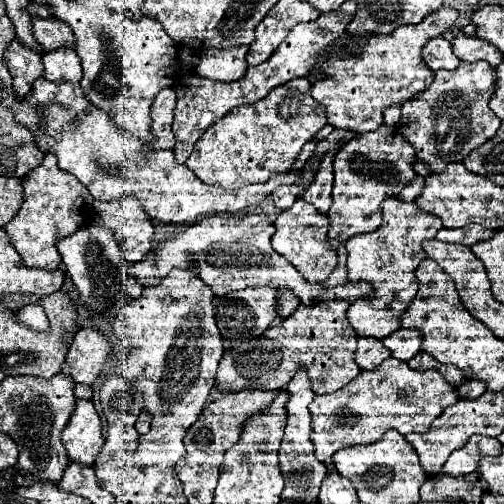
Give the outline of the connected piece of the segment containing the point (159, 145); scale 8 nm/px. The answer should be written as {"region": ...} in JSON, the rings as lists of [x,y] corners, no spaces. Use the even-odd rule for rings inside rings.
{"region":[[[163,88],[151,104],[151,134],[155,150],[171,150],[175,146],[175,136],[171,132],[175,108],[175,88]]]}

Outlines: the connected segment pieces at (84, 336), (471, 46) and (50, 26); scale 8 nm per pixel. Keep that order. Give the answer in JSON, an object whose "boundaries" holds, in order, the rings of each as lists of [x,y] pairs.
{"boundaries":[[[[81,328],[75,334],[73,346],[63,364],[63,374],[71,376],[75,382],[91,386],[95,378],[101,374],[107,356],[111,352],[109,340],[91,328]]],[[[467,34],[455,36],[453,52],[461,62],[485,60],[493,68],[499,66],[499,62],[503,62],[503,54],[495,46],[491,46],[489,42],[483,42],[479,36],[467,36]]],[[[33,16],[31,22],[33,22],[33,36],[43,50],[53,50],[65,44],[75,46],[75,36],[71,34],[71,28],[65,22],[61,22],[59,18]]]]}

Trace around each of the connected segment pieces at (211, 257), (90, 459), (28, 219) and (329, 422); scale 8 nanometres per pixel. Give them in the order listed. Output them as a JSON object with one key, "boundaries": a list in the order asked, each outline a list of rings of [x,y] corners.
{"boundaries":[[[[263,214],[259,216],[207,216],[201,218],[199,222],[191,224],[185,232],[179,232],[163,242],[159,242],[141,262],[133,264],[127,270],[127,276],[139,282],[143,288],[147,286],[157,286],[159,280],[163,280],[171,268],[197,268],[197,274],[207,286],[213,290],[215,296],[225,296],[227,292],[241,290],[245,286],[255,286],[255,284],[269,284],[273,288],[287,286],[291,288],[303,304],[313,304],[321,300],[347,300],[355,302],[355,298],[369,296],[371,288],[367,284],[355,282],[355,284],[345,284],[345,286],[335,286],[335,288],[323,288],[323,286],[311,286],[309,282],[303,282],[303,278],[293,270],[293,266],[275,250],[271,248],[271,236],[275,232],[275,226],[271,220]]],[[[91,400],[75,402],[75,412],[61,438],[71,462],[93,466],[97,454],[105,444],[105,438],[101,434],[101,418]]],[[[47,154],[45,160],[23,178],[23,188],[25,202],[15,214],[15,218],[5,226],[5,232],[9,234],[11,244],[21,254],[27,266],[55,270],[61,264],[55,242],[65,234],[75,232],[77,226],[85,224],[89,208],[93,206],[93,198],[75,176],[59,170],[57,158],[53,154]]],[[[387,358],[379,368],[371,372],[363,370],[341,390],[317,396],[311,402],[311,440],[315,444],[315,456],[319,462],[327,462],[341,448],[377,442],[389,428],[399,430],[403,436],[411,432],[427,432],[441,410],[457,400],[457,388],[447,384],[437,370],[419,372],[411,370],[403,360]]]]}

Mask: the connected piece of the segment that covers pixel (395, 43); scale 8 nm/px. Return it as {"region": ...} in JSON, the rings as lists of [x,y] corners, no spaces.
{"region":[[[439,8],[421,24],[415,26],[399,26],[393,34],[371,34],[363,46],[357,48],[335,48],[327,54],[327,60],[323,60],[319,72],[323,74],[321,80],[311,82],[311,96],[325,106],[327,112],[327,124],[339,130],[351,130],[351,132],[371,132],[377,130],[383,124],[383,110],[395,102],[407,102],[407,98],[413,98],[433,82],[433,72],[423,66],[421,60],[421,48],[435,36],[441,36],[453,22],[457,20],[457,12],[451,8]]]}

